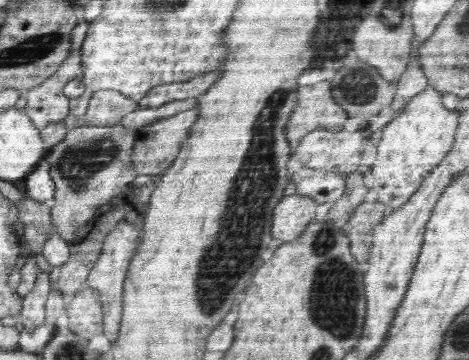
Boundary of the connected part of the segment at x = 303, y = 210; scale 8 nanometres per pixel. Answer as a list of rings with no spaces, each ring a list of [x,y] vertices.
[[[292,194],[283,197],[273,211],[271,233],[282,243],[293,241],[301,235],[305,226],[315,220],[317,204],[309,197]]]

